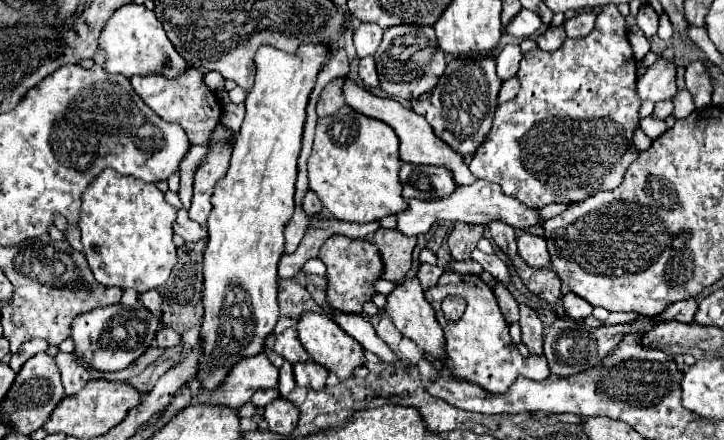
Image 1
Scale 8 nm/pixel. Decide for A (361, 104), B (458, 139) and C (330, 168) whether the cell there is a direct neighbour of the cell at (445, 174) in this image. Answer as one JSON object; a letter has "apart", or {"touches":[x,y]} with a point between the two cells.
{"A":{"touches":[435,165]},"B":"apart","C":{"touches":[401,183]}}

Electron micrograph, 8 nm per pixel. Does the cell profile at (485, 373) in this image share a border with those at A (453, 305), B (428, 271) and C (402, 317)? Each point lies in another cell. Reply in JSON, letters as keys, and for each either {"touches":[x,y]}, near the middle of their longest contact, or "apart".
{"A":{"touches":[463,311]},"B":{"touches":[436,282]},"C":{"touches":[444,339]}}

